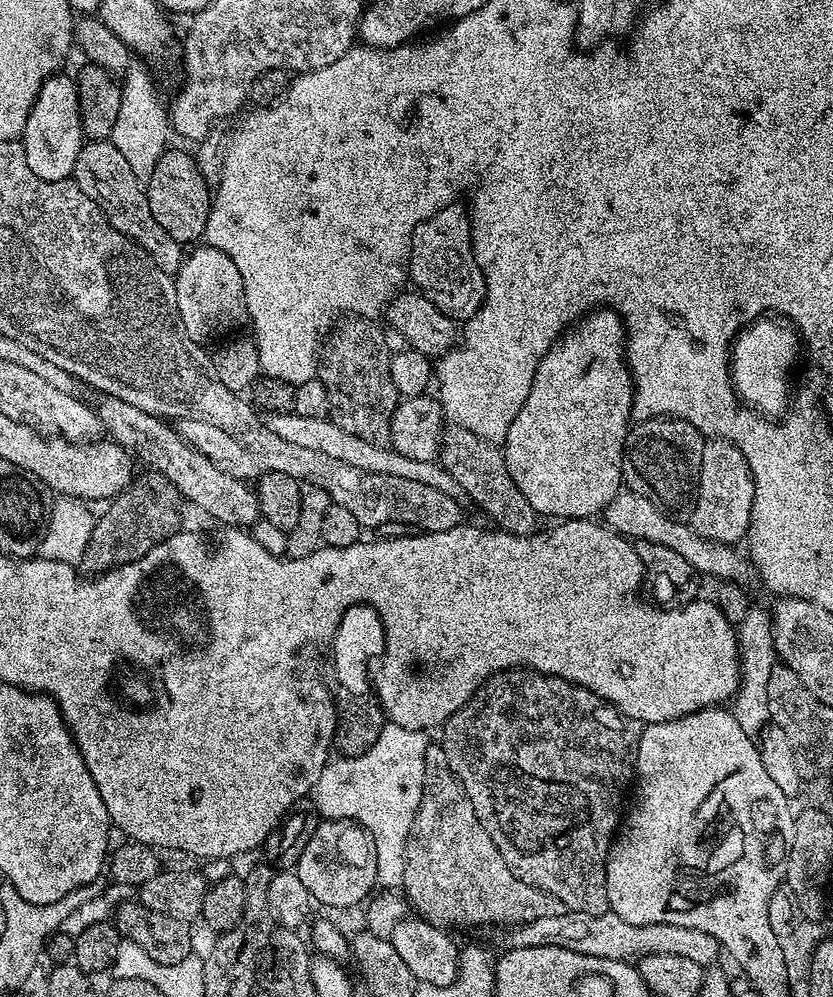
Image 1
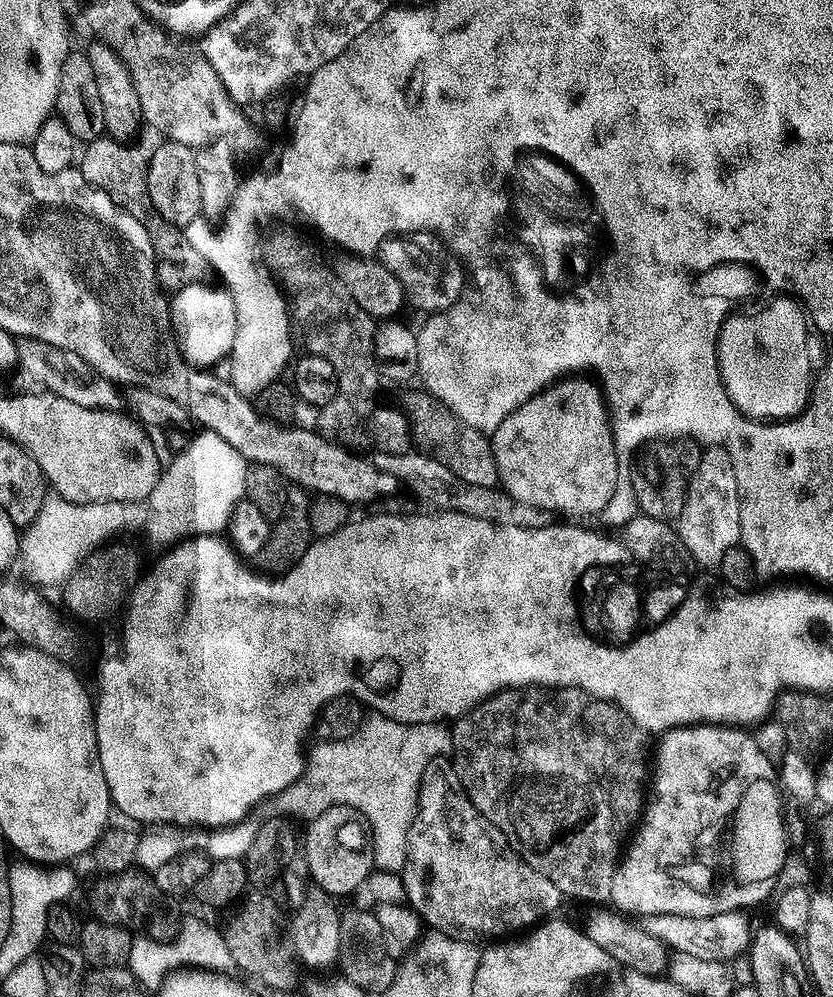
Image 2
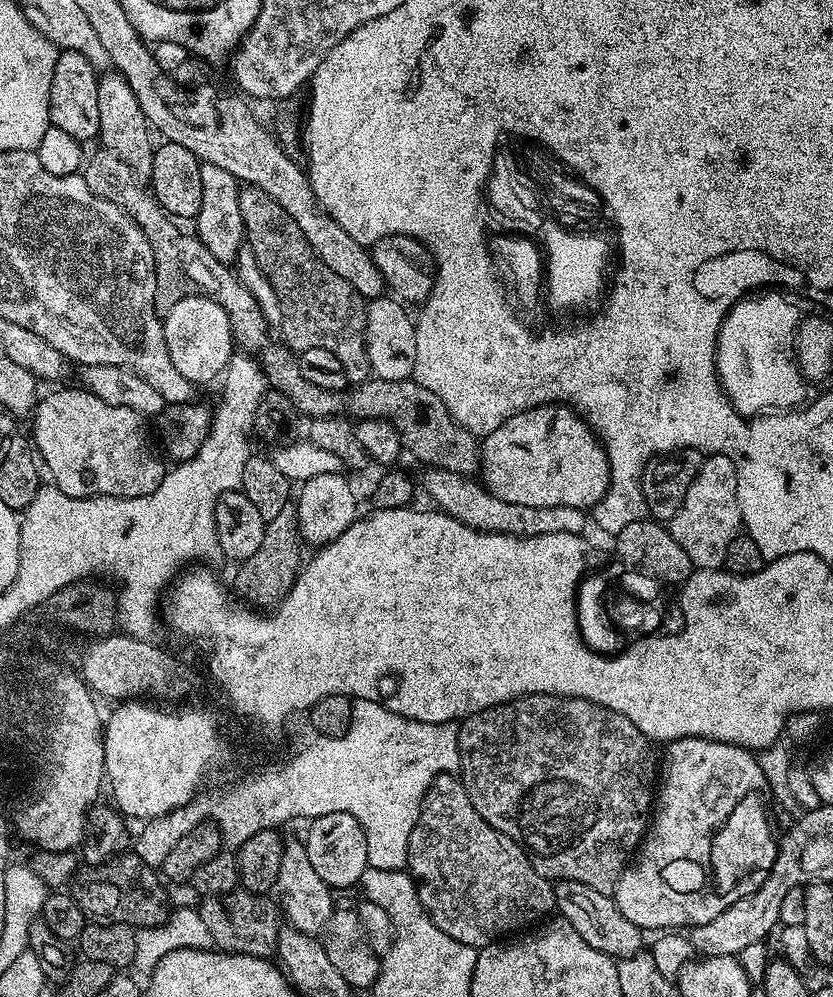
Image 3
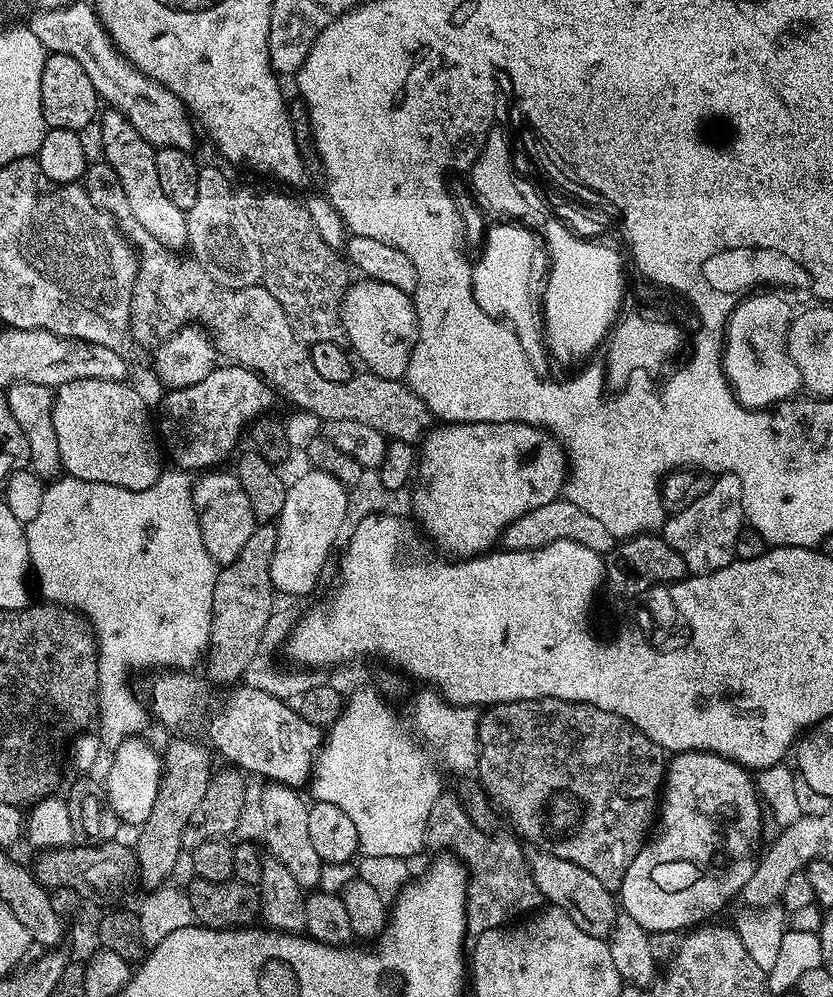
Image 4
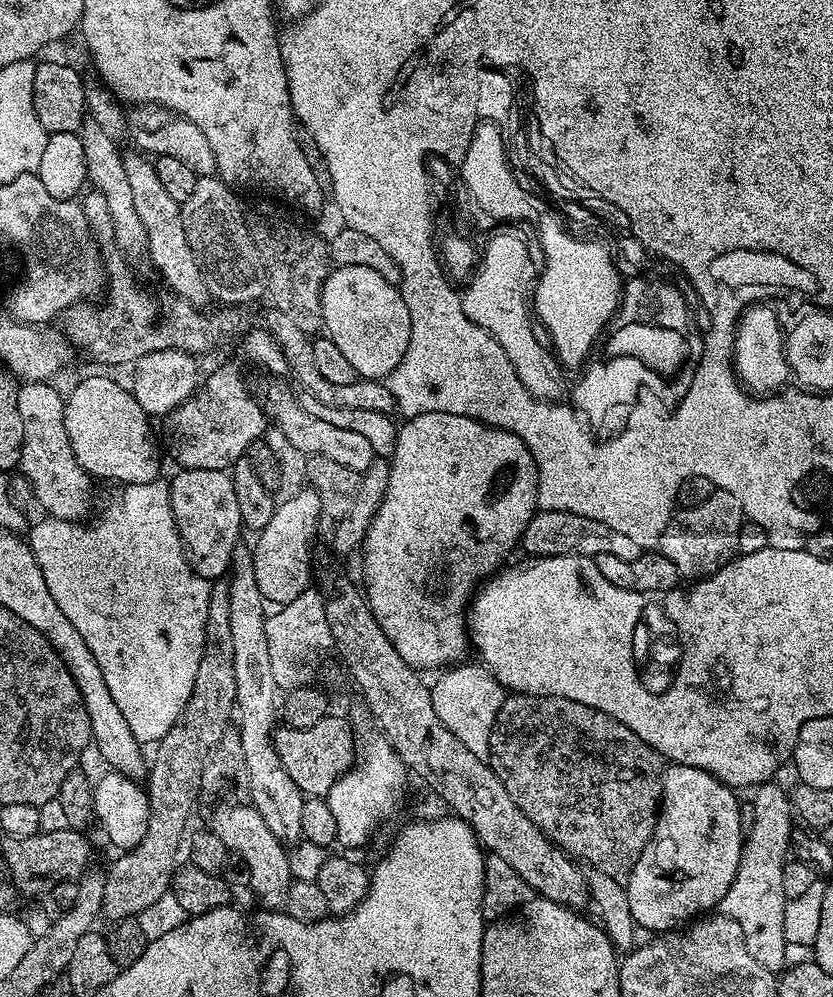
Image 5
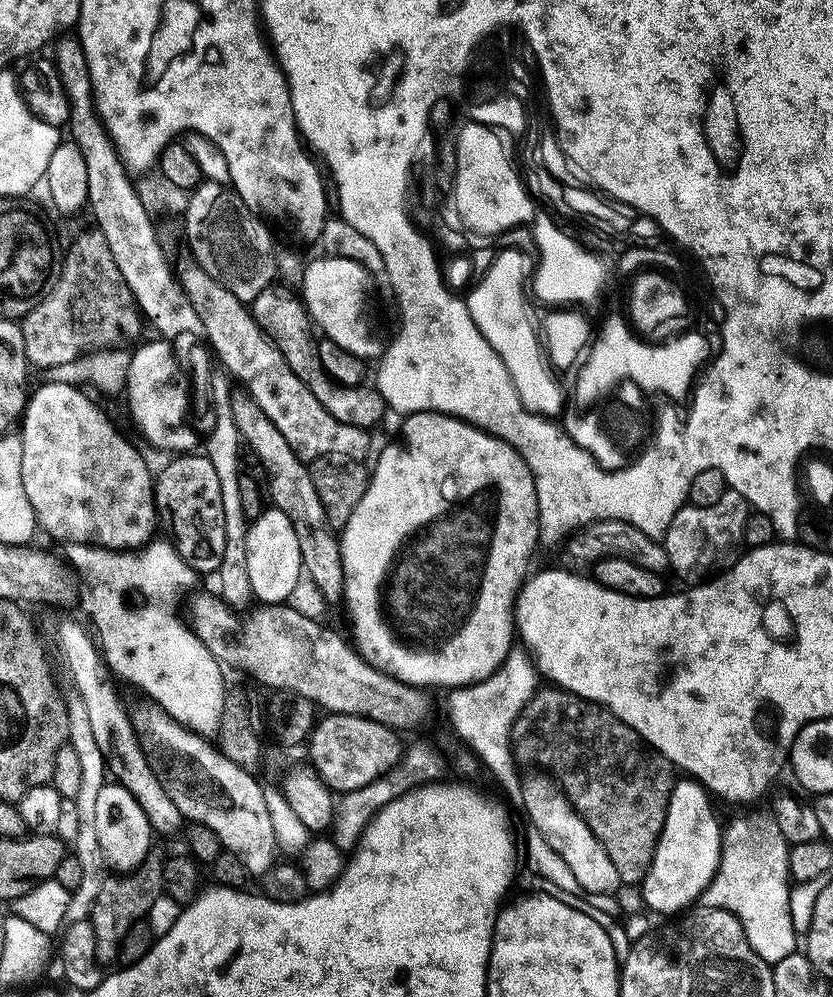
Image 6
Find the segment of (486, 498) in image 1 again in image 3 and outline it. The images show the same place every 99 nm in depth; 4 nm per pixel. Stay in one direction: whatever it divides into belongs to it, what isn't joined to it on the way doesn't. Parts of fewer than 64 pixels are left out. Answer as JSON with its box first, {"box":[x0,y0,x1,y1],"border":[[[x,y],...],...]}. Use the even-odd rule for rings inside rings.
{"box":[347,378,481,478],"border":[[[368,378],[357,383],[347,396],[348,408],[356,418],[390,422],[400,431],[400,443],[406,449],[407,455],[409,452],[414,459],[421,460],[424,466],[445,468],[447,472],[469,478],[475,477],[481,471],[481,441],[452,417],[450,410],[442,406],[442,398],[438,398],[438,394],[426,390],[426,386],[422,386],[414,378],[407,380]]]}

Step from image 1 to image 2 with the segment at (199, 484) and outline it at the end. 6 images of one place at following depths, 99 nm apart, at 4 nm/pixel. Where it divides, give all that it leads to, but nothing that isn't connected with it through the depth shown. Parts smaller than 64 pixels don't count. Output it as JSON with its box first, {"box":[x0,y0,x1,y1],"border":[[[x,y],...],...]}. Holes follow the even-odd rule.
{"box":[16,339,125,412],"border":[[[21,339],[16,345],[16,359],[19,371],[24,371],[36,383],[33,385],[52,392],[55,396],[70,398],[70,402],[78,402],[78,406],[86,406],[90,410],[119,412],[125,407],[125,397],[117,385],[105,376],[98,375],[85,360],[78,358],[78,354],[55,348],[41,340]]]}

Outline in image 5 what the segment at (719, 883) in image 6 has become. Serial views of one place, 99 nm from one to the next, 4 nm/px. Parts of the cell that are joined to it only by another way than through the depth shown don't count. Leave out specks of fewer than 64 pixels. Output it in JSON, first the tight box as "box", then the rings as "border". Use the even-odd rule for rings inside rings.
{"box":[719,782,794,974],"border":[[[776,782],[759,785],[754,795],[752,829],[747,829],[734,882],[730,882],[730,890],[719,897],[719,911],[734,918],[734,922],[742,926],[746,950],[750,950],[752,957],[762,966],[766,966],[766,970],[780,974],[789,963],[788,952],[790,953],[790,946],[786,942],[788,931],[782,926],[782,917],[786,914],[788,905],[788,899],[782,890],[782,870],[790,856],[794,813],[789,793],[783,792]]]}

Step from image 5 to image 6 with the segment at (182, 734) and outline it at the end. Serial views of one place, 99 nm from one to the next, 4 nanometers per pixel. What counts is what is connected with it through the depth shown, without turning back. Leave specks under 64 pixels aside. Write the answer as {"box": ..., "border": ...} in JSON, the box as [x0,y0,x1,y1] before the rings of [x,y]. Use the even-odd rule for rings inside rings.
{"box":[92,854,164,966],"border":[[[150,854],[132,872],[109,875],[102,882],[102,891],[98,898],[94,898],[92,907],[92,929],[94,930],[94,944],[101,965],[108,966],[111,960],[115,961],[120,955],[120,943],[126,938],[126,930],[130,926],[141,923],[147,917],[150,906],[164,891],[164,860]]]}

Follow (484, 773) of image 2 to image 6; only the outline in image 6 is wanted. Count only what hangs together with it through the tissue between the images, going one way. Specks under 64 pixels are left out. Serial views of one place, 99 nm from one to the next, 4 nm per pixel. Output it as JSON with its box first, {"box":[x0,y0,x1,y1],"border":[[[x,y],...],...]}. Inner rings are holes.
{"box":[510,686,674,885],"border":[[[544,686],[526,702],[512,726],[510,737],[513,757],[521,765],[541,764],[547,775],[555,778],[560,789],[590,830],[606,846],[610,862],[618,869],[621,885],[639,885],[654,858],[656,843],[666,822],[674,769],[661,752],[655,752],[643,738],[609,708],[566,692],[563,688]]]}

